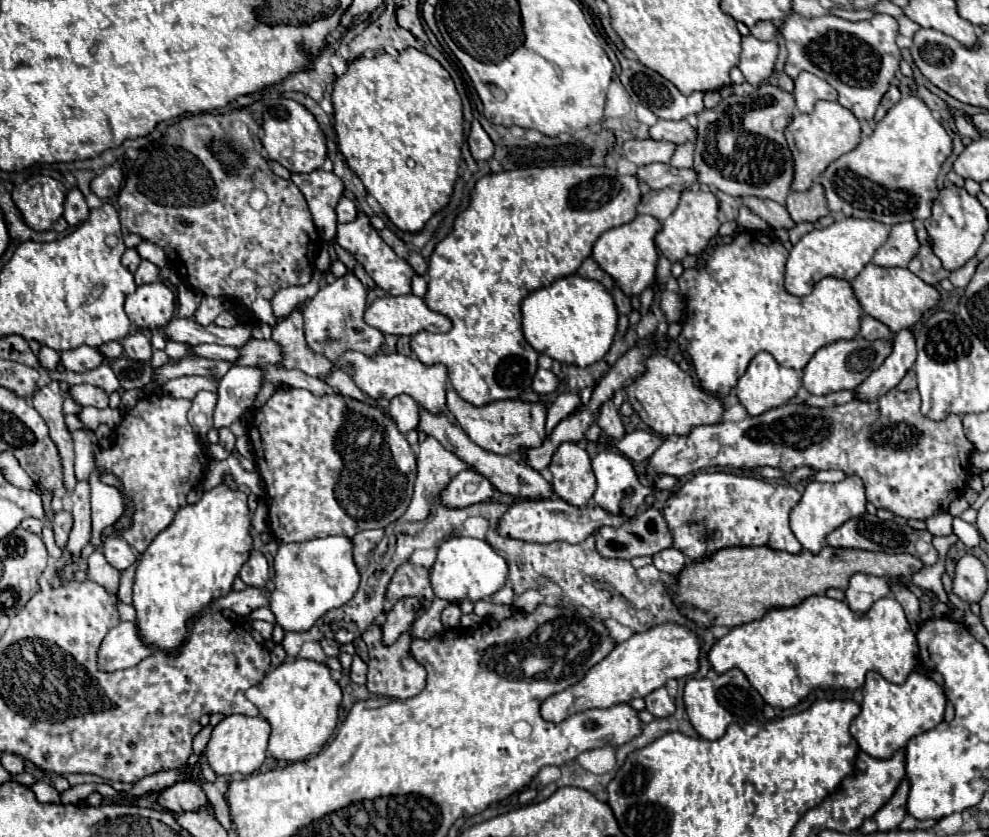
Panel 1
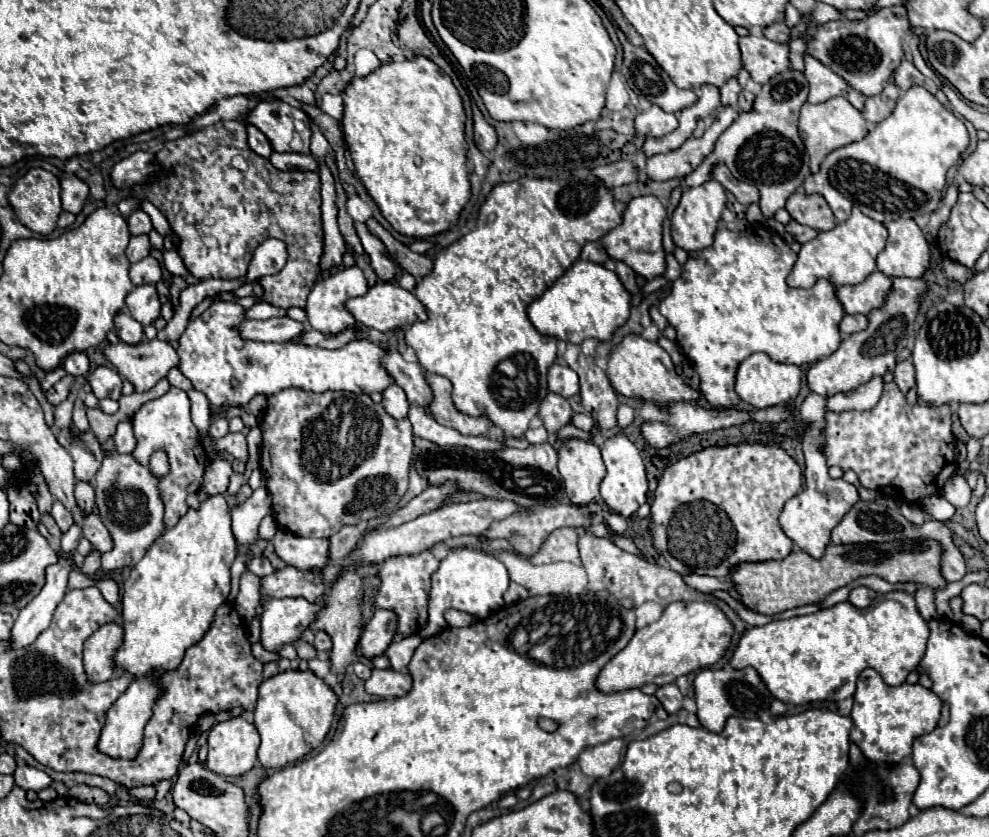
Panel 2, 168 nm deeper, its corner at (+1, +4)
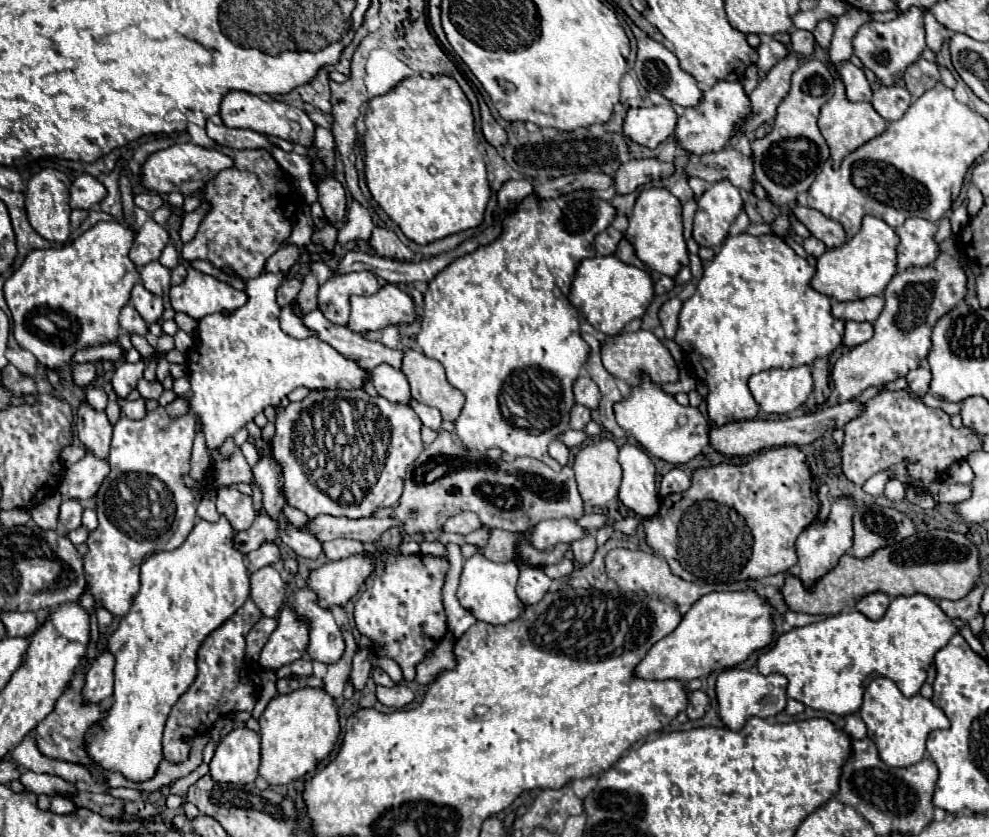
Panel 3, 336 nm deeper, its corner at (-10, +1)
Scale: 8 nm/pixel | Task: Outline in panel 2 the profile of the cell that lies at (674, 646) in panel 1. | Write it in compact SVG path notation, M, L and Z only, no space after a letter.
M676 601L666 607L662 617L642 629L638 629L632 641L600 671L596 685L604 693L642 687L646 683L668 685L680 675L694 673L702 667L718 663L730 647L734 625L710 601Z

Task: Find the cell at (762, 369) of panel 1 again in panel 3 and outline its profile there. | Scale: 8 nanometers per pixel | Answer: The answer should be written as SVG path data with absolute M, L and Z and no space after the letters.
M809 366L763 370L749 378L749 390L763 412L789 414L803 406L813 390Z

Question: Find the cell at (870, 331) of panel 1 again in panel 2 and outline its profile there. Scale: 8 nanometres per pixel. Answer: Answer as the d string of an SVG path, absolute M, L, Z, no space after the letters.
M844 315L842 321L840 321L840 333L844 337L858 333L858 331L866 329L866 323L868 323L868 319L864 315Z

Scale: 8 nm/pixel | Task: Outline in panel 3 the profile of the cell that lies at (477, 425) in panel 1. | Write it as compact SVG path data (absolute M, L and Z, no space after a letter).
M405 350L403 374L409 380L411 396L417 402L435 406L443 420L457 420L465 402L463 394L447 382L445 370L437 360L431 360L417 350Z

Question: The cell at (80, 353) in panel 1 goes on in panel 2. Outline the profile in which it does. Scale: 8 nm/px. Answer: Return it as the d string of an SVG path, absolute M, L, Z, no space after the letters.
M70 353L64 359L64 369L72 377L84 377L88 373L88 357L84 353Z

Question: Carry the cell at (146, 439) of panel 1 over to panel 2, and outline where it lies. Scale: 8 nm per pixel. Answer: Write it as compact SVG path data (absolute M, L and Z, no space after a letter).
M170 387L170 391L166 395L144 403L140 407L140 411L134 415L132 423L134 423L134 435L138 439L138 447L132 451L132 455L142 465L148 465L148 459L156 449L164 449L168 453L172 469L166 477L160 477L160 491L162 491L164 505L166 505L164 521L166 521L168 529L172 529L178 523L178 519L188 511L186 497L200 489L202 475L208 465L208 455L202 447L198 429L190 419L190 399L188 399L186 391L182 391L178 387Z

